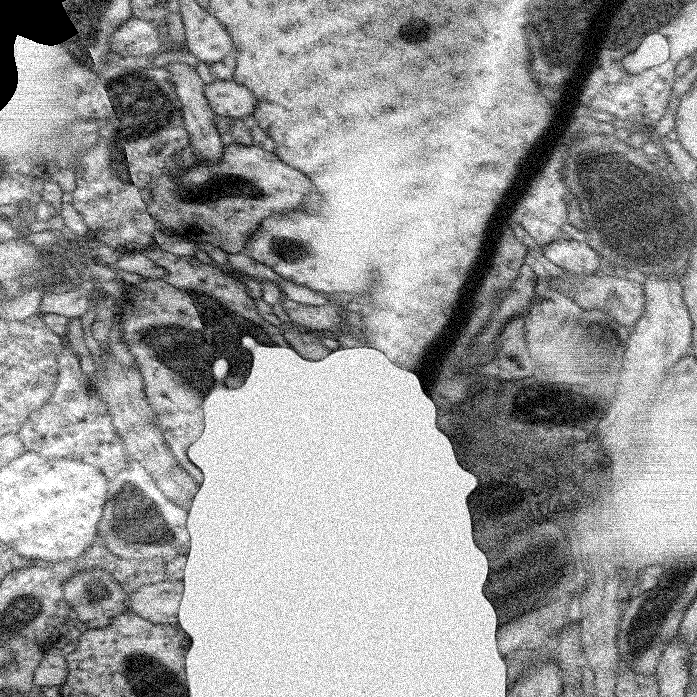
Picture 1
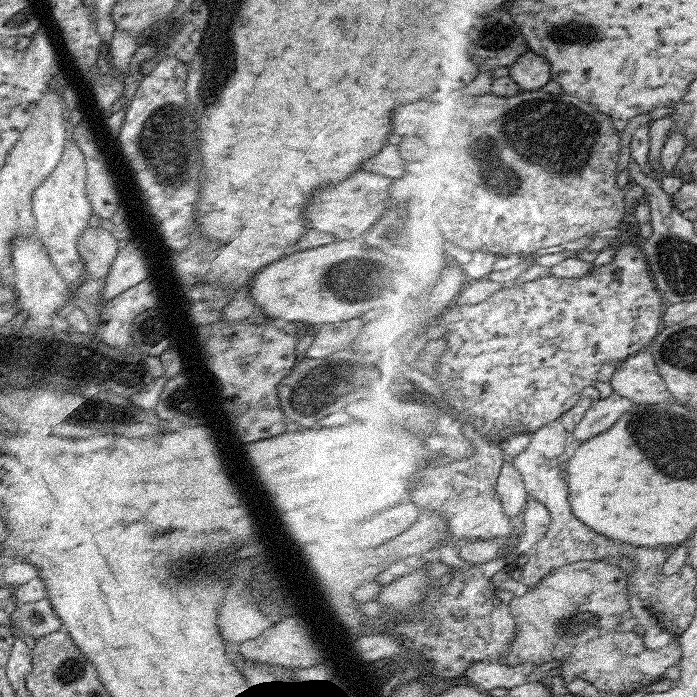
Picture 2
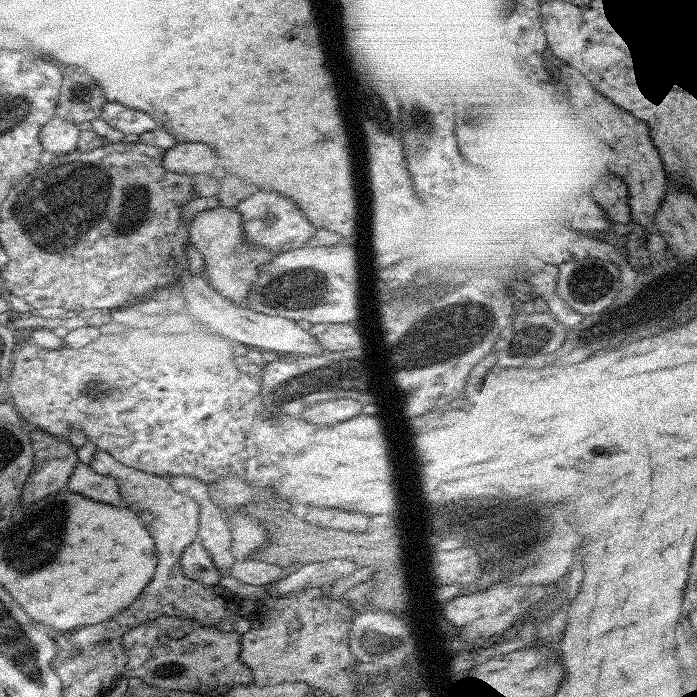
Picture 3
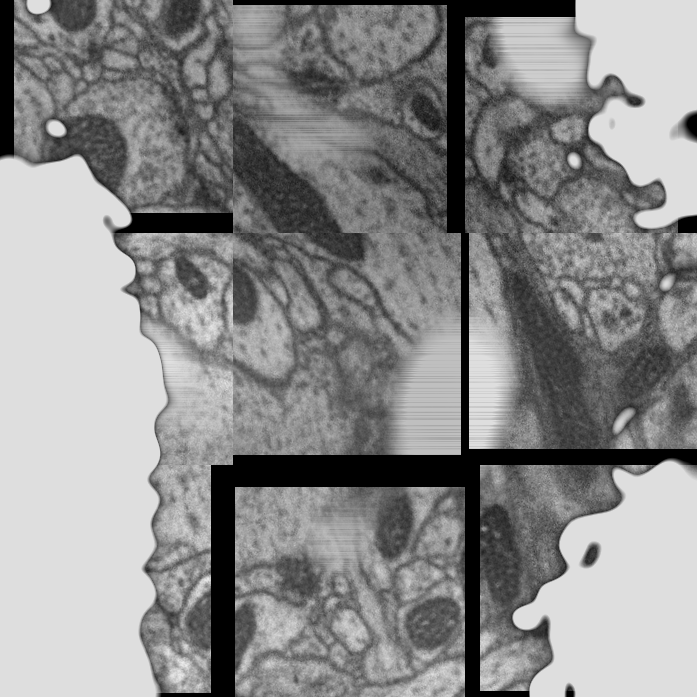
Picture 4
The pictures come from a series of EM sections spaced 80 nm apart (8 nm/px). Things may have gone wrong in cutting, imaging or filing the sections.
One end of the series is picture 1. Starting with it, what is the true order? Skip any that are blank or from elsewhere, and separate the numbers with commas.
1, 4, 3, 2

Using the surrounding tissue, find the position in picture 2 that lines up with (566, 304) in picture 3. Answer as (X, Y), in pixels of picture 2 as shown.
(148, 382)

